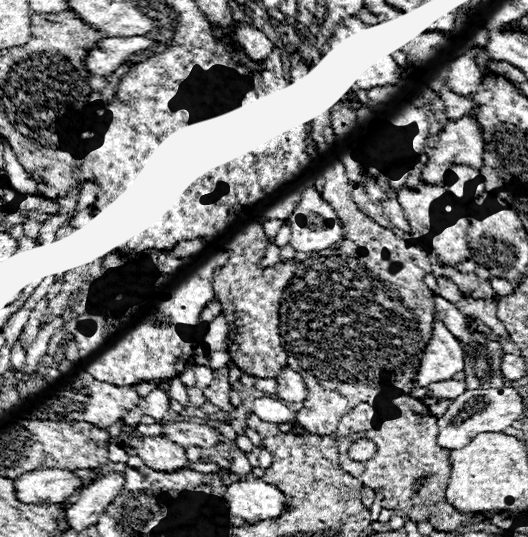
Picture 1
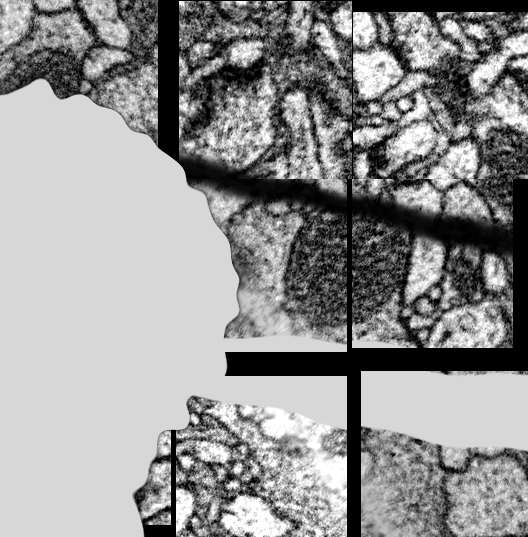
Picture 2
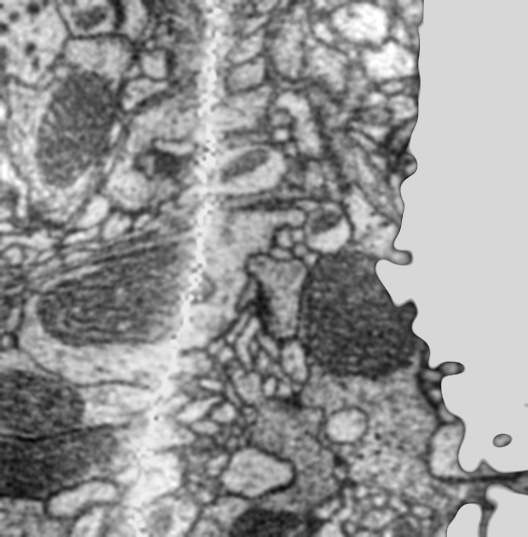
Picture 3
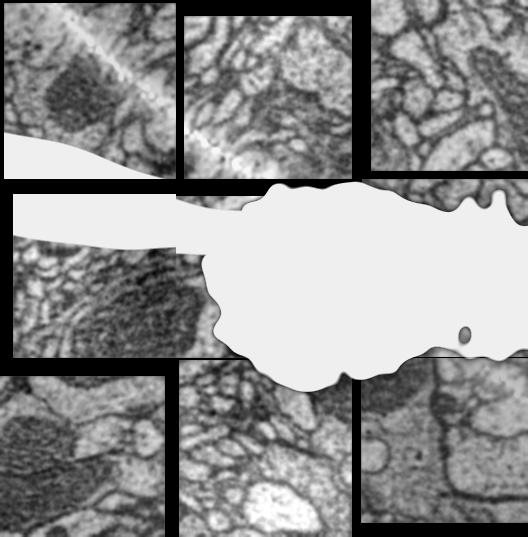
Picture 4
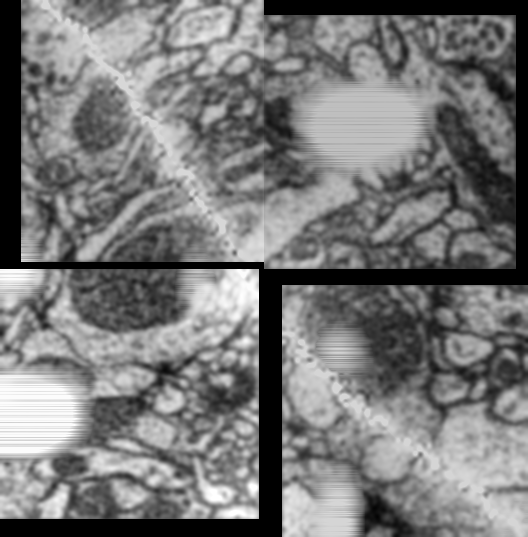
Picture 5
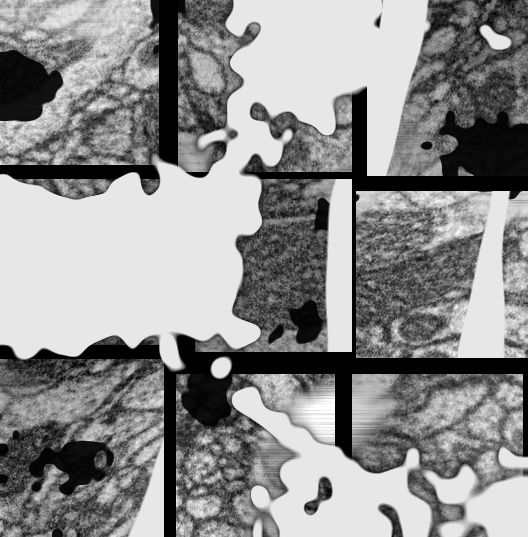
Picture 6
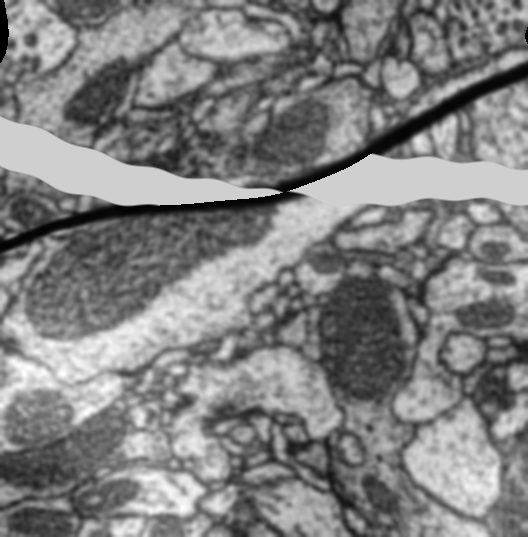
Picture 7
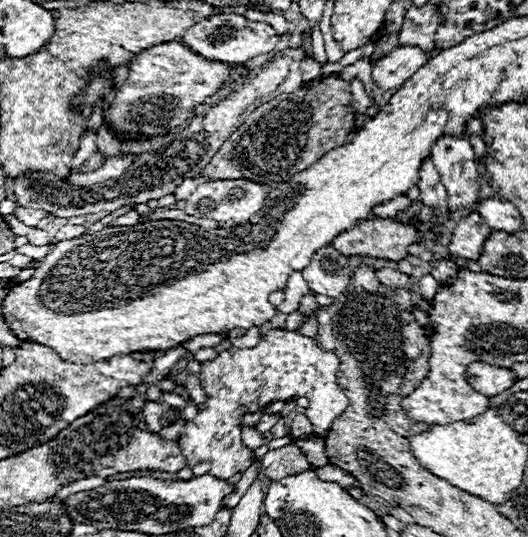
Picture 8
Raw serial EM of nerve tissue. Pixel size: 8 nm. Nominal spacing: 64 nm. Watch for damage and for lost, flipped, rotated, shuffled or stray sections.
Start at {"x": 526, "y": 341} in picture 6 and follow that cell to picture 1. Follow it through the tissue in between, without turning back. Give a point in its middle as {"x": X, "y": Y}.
{"x": 48, "y": 487}

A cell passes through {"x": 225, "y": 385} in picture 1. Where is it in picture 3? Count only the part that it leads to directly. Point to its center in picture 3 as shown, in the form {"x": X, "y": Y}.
{"x": 260, "y": 527}

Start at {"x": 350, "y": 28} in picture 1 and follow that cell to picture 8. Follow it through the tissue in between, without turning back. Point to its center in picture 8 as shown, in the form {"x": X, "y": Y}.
{"x": 400, "y": 65}

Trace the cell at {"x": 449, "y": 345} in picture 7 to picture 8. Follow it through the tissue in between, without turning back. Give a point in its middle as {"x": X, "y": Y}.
{"x": 485, "y": 378}

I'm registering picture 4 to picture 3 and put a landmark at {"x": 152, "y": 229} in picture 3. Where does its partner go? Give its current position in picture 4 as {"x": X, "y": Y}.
{"x": 166, "y": 264}

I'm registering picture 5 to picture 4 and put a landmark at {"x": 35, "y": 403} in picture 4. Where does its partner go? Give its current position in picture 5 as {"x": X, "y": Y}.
{"x": 60, "y": 338}

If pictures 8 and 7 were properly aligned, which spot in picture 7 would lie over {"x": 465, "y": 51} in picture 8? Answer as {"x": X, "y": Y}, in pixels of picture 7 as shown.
{"x": 469, "y": 78}

